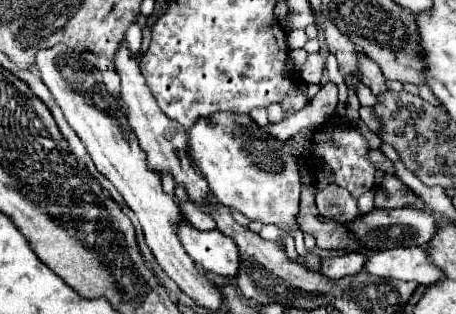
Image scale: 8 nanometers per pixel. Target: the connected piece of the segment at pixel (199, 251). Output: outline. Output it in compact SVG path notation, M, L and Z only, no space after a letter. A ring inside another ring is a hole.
M188 223L178 227L178 235L186 253L202 269L214 275L224 275L232 279L236 277L236 269L240 267L240 257L236 243L230 237L222 235L218 229L198 231Z

